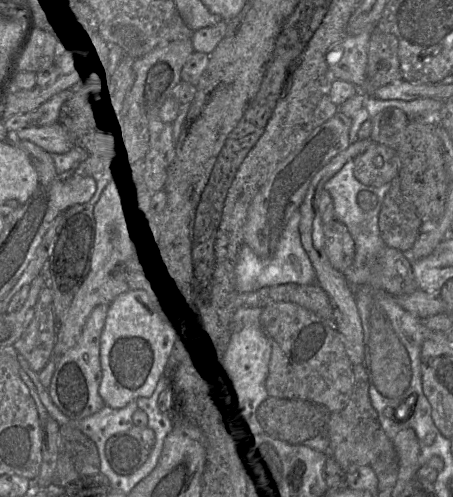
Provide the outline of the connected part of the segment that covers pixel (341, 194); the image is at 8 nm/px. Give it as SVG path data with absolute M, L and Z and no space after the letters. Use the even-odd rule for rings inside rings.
M354 159L348 160L343 167L325 183L324 189L332 196L335 213L338 215L335 218L345 224L351 233L355 243L356 260L366 260L375 258L383 252L386 247L378 229L378 208L381 212L382 204L391 187L391 182L378 187L366 186L355 178L354 166ZM361 190L370 190L377 195L377 204L371 210L363 210L359 206L357 195Z

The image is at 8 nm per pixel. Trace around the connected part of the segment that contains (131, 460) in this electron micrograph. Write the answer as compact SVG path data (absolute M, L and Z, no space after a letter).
M133 426L130 430L112 436L105 445L105 455L112 469L129 475L148 459L156 443L156 433L149 426Z

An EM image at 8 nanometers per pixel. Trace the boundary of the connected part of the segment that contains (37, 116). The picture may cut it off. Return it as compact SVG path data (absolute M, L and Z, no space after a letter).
M68 90L61 91L52 96L37 109L8 118L4 122L5 128L10 134L16 133L21 129L47 126L58 122L60 108L71 93L72 91Z

